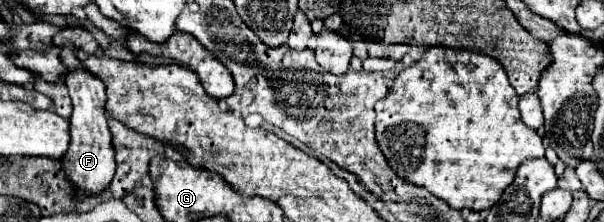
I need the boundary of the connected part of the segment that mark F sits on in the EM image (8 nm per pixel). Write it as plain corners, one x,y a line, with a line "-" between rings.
57,45
61,49
61,61
67,65
65,85
69,89
69,97
73,101
71,123
71,145
65,153
63,169
71,185
75,185
75,197
95,197
107,189
111,177
115,175
115,151
111,145
111,131
107,127
107,111
105,111
105,85
93,73
83,69
83,63
75,57
75,45

